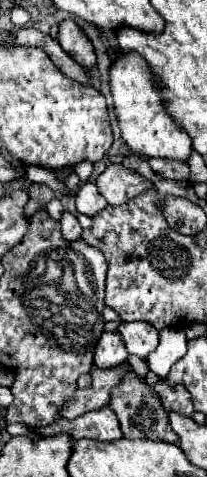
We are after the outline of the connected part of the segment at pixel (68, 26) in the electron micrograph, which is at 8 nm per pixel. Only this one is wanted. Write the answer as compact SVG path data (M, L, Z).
M64 20L60 22L60 32L58 32L58 44L82 66L90 68L96 64L96 54L92 48L92 42L88 36L78 28L74 20Z

